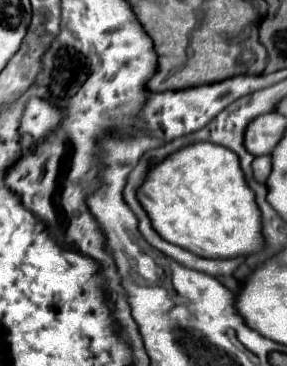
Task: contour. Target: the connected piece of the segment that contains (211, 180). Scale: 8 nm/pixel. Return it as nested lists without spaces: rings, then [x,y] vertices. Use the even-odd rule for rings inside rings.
[[[195,142],[155,164],[137,188],[137,200],[151,218],[155,232],[203,258],[235,258],[263,246],[261,212],[247,188],[239,158],[213,142]]]

